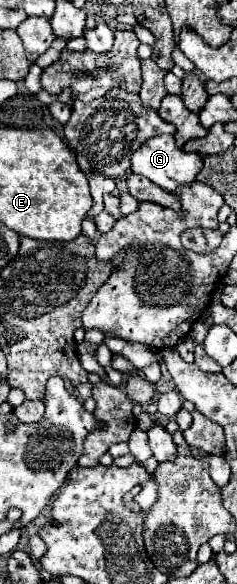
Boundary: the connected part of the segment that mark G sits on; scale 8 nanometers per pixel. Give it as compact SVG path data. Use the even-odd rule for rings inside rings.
M157 135L147 139L131 157L131 171L137 175L147 177L155 185L159 185L165 191L175 191L179 185L187 185L195 181L195 175L201 171L201 155L199 153L185 153L175 145L173 135Z

